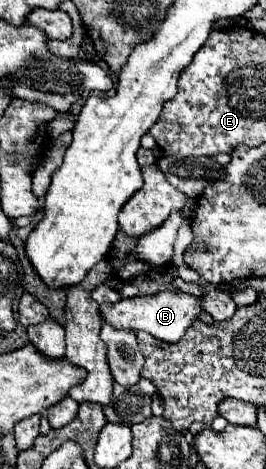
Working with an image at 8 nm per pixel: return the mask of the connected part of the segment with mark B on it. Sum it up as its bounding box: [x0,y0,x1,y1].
[101,291,203,343]

